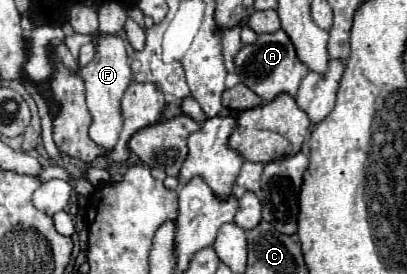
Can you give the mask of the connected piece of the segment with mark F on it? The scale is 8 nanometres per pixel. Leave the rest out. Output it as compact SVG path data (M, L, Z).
M103 34L97 44L97 54L95 58L79 68L79 76L83 78L85 82L85 88L87 88L87 106L89 106L89 112L91 112L91 126L89 126L89 138L105 148L105 150L113 150L113 146L117 144L117 138L119 138L119 132L123 128L123 114L121 114L121 96L125 92L125 88L129 86L131 82L131 70L129 70L129 64L127 64L127 54L125 54L125 42L119 38L119 36L113 36L113 34Z

